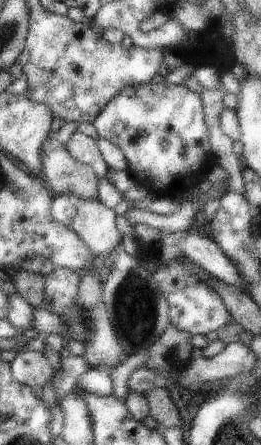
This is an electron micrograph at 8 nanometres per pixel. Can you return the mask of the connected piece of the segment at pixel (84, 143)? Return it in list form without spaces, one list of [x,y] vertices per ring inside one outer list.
[[[75,132],[71,139],[64,144],[64,147],[79,163],[90,166],[98,178],[106,176],[109,168],[101,156],[97,140]]]

